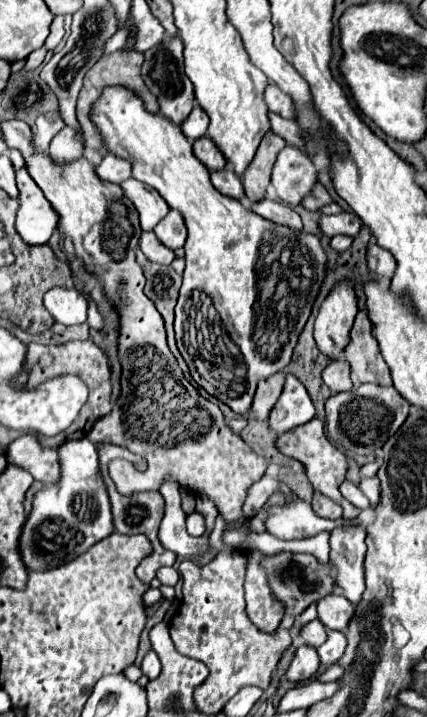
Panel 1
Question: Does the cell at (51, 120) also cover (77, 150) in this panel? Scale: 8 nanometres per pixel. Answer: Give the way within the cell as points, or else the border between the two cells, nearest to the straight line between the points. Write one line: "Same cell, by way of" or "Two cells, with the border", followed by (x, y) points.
Two cells, with the border (47, 153), (51, 140), (66, 125)

